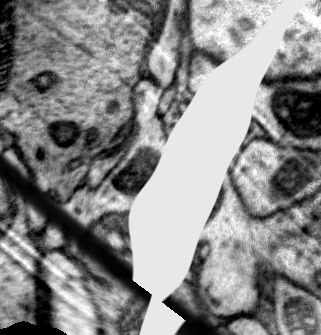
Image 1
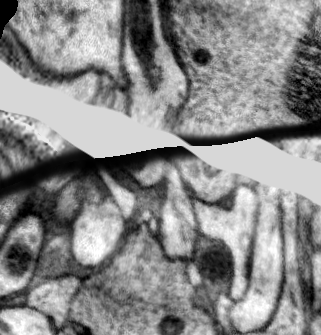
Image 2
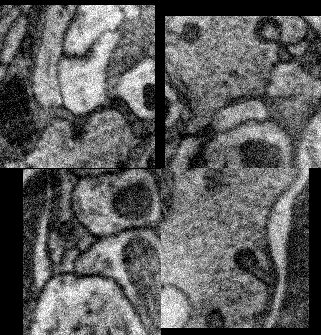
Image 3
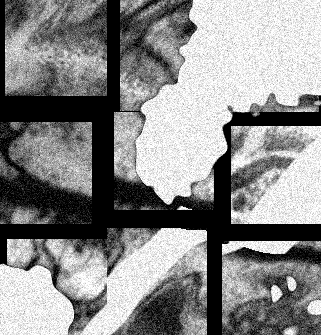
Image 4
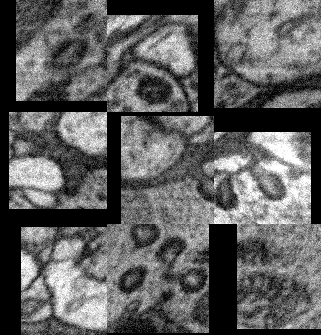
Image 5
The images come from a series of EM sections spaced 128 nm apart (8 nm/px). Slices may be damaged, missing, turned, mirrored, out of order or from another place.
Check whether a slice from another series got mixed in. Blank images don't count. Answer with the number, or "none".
none

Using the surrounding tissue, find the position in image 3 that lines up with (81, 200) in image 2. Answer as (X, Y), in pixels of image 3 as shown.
(252, 158)

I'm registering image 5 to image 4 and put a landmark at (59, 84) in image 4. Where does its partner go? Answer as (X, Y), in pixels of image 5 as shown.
(87, 72)

